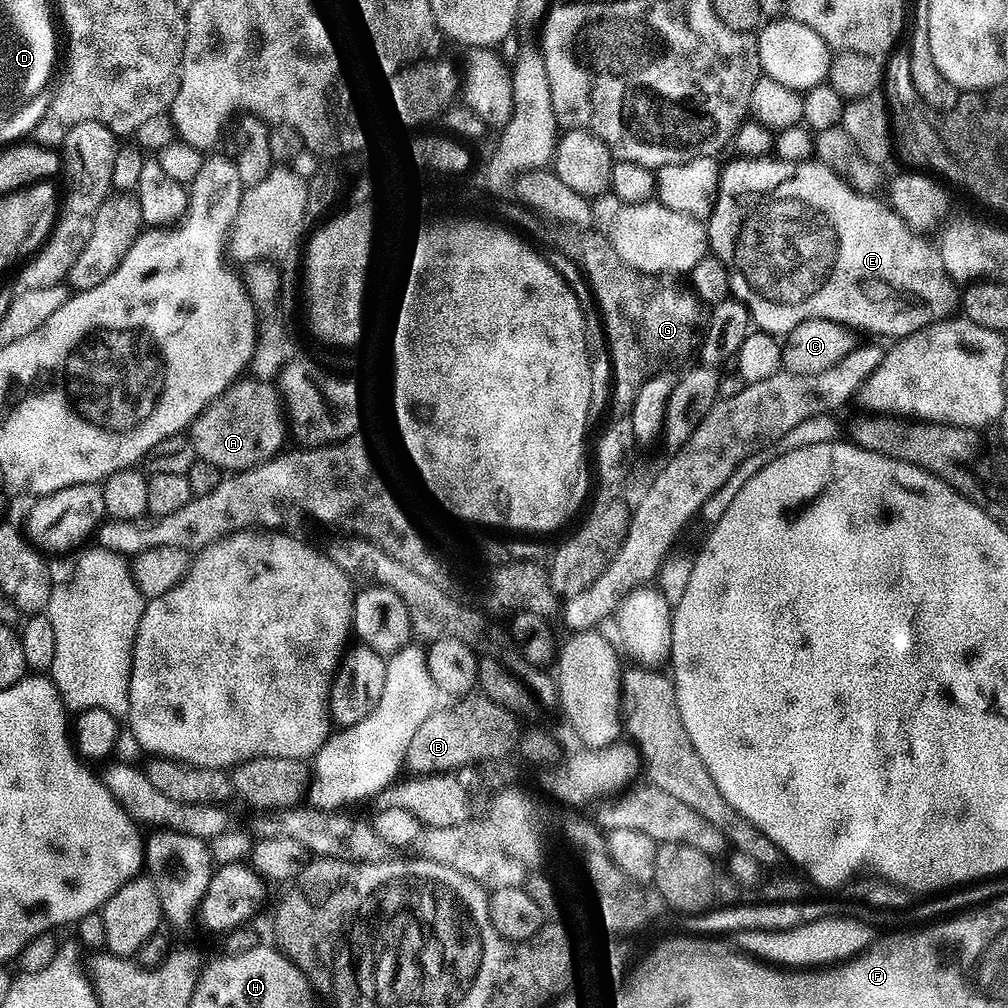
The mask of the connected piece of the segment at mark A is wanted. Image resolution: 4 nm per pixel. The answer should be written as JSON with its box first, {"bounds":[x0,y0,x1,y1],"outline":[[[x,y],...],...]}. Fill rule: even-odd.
{"bounds":[186,378,283,472],"outline":[[[249,378],[250,380],[239,379],[225,389],[221,395],[210,401],[192,420],[187,429],[186,436],[192,446],[195,457],[199,460],[210,462],[221,472],[244,471],[247,468],[257,467],[265,460],[277,455],[282,444],[283,423],[278,423],[280,408],[278,405],[277,393],[269,387],[270,384]]]}

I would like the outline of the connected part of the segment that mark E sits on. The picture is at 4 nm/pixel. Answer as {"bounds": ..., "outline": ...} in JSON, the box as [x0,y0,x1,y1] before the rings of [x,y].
{"bounds":[706,158,961,338],"outline":[[[775,158],[735,159],[729,164],[725,163],[722,168],[716,205],[712,215],[706,221],[708,246],[711,255],[717,256],[728,268],[728,277],[732,286],[731,295],[747,305],[748,312],[752,315],[753,325],[759,331],[770,332],[773,336],[780,338],[792,332],[794,326],[798,326],[802,322],[829,320],[845,324],[846,327],[859,330],[861,333],[863,333],[862,331],[873,332],[876,336],[899,338],[914,334],[928,324],[937,324],[940,320],[949,319],[955,313],[952,311],[955,308],[957,311],[961,307],[961,293],[958,291],[956,281],[949,278],[942,266],[939,247],[933,241],[931,244],[928,241],[931,239],[925,238],[921,233],[911,232],[906,226],[906,222],[902,222],[900,215],[883,199],[877,198],[875,195],[864,196],[861,192],[855,192],[834,169],[826,167],[815,158],[802,162],[786,162]]]}

